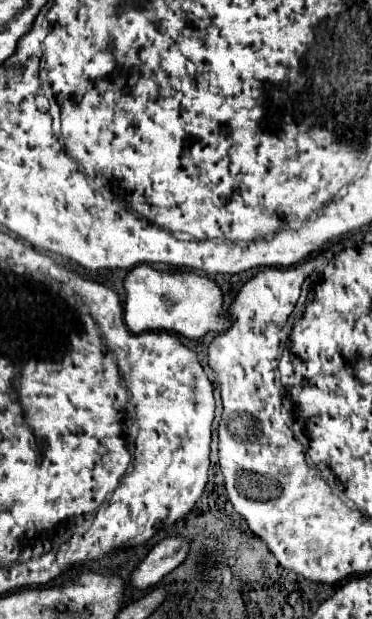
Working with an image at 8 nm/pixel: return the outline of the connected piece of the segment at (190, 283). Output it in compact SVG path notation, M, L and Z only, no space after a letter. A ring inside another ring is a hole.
M147 264L135 266L125 278L125 322L133 334L147 330L169 330L187 338L201 338L207 332L221 332L227 328L227 316L223 314L223 294L219 286L193 272L167 274L153 270Z

